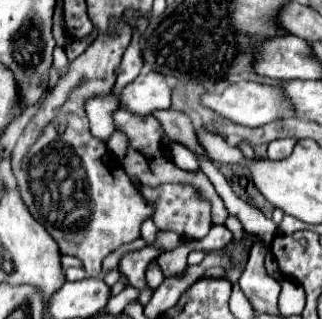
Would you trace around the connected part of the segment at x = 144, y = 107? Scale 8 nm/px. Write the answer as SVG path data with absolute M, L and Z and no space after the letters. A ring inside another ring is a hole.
M140 73L128 87L120 93L120 107L132 115L150 115L156 109L170 107L170 87L166 85L162 75Z

